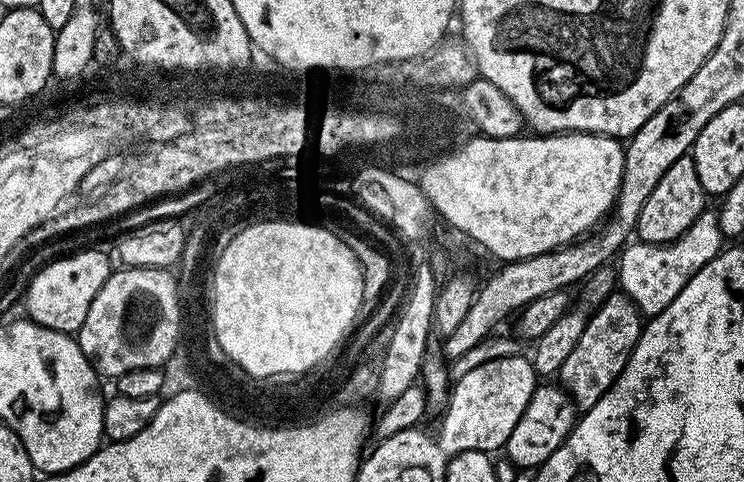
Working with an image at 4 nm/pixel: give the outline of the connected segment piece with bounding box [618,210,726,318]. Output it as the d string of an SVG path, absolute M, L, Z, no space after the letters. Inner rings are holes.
M705 210L692 226L676 241L668 244L632 242L619 253L618 288L640 308L645 317L657 316L690 282L690 278L706 262L710 262L725 247L726 237L720 229L720 217L715 211Z

